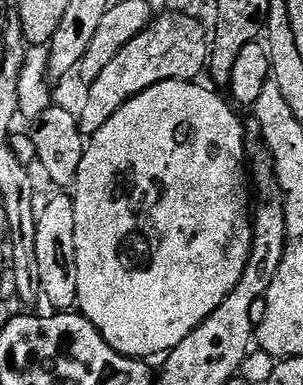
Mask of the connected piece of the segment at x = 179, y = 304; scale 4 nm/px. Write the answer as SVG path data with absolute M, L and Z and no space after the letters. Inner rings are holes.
M177 78L176 80L168 80L156 84L152 88L148 88L144 92L140 92L132 100L128 100L124 105L117 110L117 112L107 120L105 124L98 130L93 131L92 137L89 139L86 147L86 154L82 158L82 167L78 173L78 180L76 183L76 191L73 195L74 211L76 212L76 220L78 221L78 228L80 231L80 253L78 256L78 292L80 295L80 310L85 314L86 318L99 330L106 341L109 342L113 350L118 350L125 354L126 357L135 360L147 360L153 354L165 355L167 352L176 349L180 343L188 337L192 331L207 318L212 316L222 304L224 304L227 296L231 294L234 289L240 284L242 277L246 272L247 266L251 263L251 254L254 251L254 226L255 222L252 217L252 190L248 185L248 137L246 138L246 130L242 127L240 119L234 115L234 110L217 94L217 89L209 90L206 86L197 86L199 83L194 80L183 80Z

